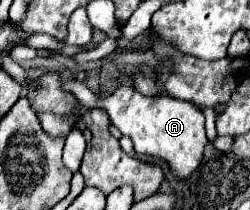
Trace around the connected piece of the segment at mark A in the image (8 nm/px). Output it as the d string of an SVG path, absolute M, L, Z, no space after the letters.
M120 84L112 96L102 100L100 108L108 112L112 124L124 136L132 138L136 154L150 154L164 160L178 180L190 178L200 166L208 138L204 114L196 104L172 96L142 96L130 84Z

